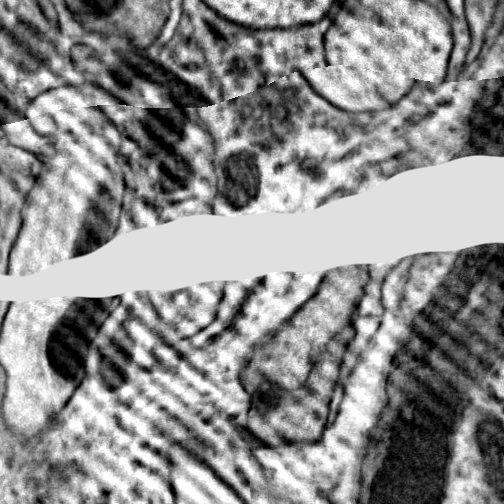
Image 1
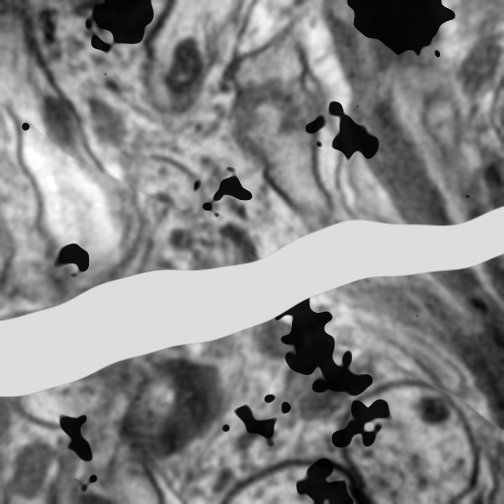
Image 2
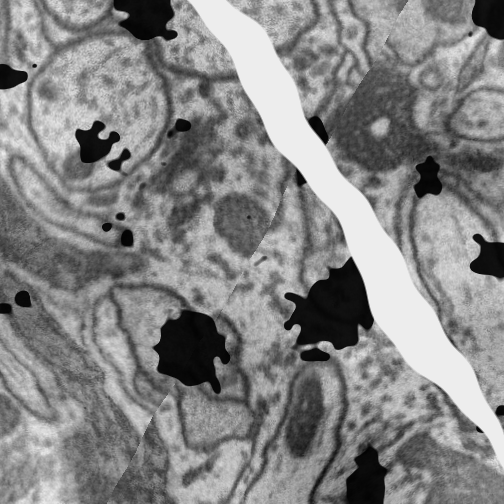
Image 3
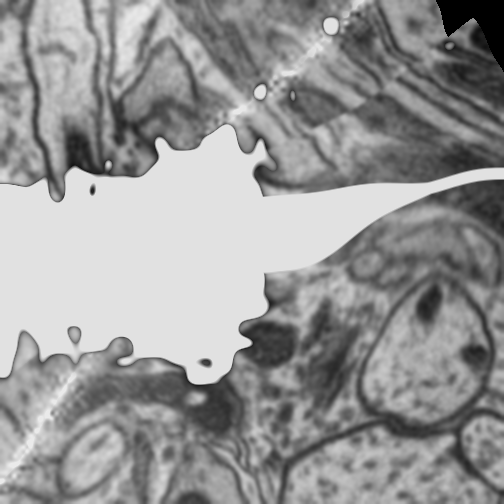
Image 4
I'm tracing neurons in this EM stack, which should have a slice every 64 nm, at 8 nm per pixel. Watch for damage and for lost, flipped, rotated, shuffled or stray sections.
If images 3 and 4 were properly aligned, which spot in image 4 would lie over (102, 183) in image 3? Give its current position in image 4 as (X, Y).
(405, 303)

